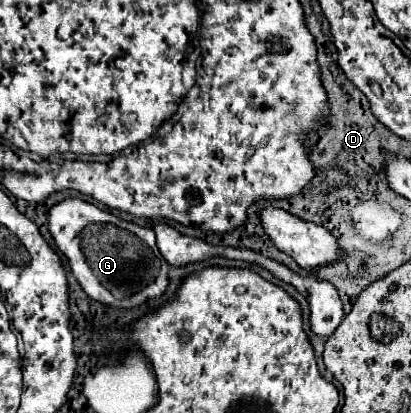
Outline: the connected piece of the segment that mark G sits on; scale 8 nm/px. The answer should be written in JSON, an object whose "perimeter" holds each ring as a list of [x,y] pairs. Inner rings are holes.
{"perimeter":[[[69,198],[49,210],[49,232],[53,234],[57,248],[69,258],[71,270],[79,280],[81,288],[85,290],[85,294],[105,306],[123,308],[123,310],[137,308],[147,300],[155,300],[163,296],[169,286],[169,264],[161,256],[155,244],[155,232],[151,228],[141,228],[89,202],[83,202],[79,198]]]}

